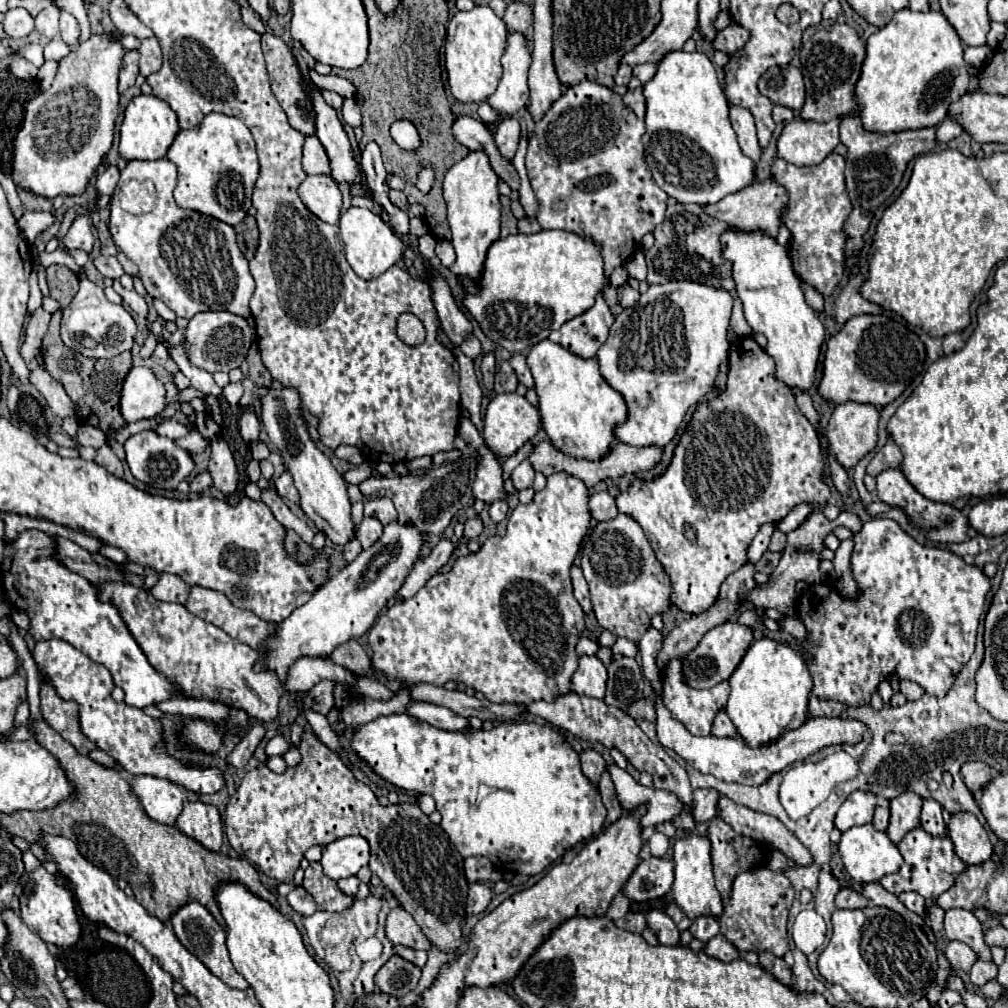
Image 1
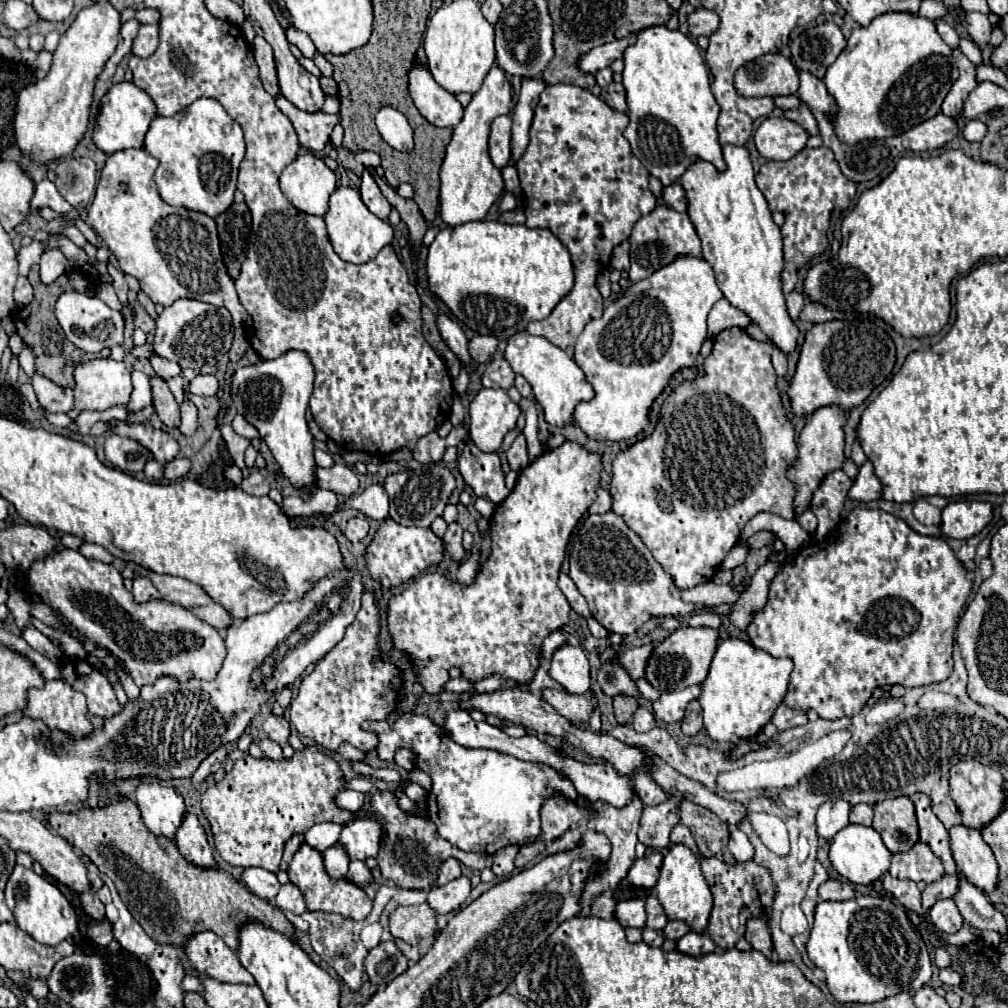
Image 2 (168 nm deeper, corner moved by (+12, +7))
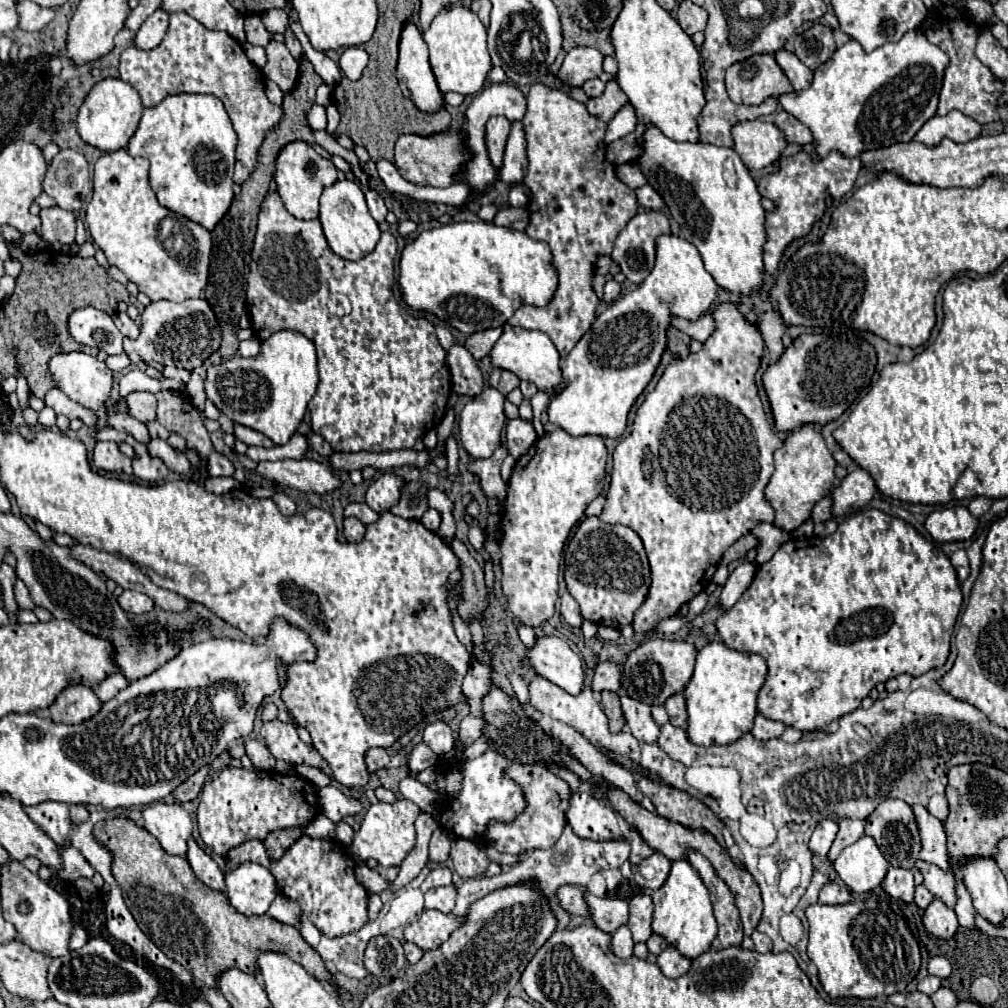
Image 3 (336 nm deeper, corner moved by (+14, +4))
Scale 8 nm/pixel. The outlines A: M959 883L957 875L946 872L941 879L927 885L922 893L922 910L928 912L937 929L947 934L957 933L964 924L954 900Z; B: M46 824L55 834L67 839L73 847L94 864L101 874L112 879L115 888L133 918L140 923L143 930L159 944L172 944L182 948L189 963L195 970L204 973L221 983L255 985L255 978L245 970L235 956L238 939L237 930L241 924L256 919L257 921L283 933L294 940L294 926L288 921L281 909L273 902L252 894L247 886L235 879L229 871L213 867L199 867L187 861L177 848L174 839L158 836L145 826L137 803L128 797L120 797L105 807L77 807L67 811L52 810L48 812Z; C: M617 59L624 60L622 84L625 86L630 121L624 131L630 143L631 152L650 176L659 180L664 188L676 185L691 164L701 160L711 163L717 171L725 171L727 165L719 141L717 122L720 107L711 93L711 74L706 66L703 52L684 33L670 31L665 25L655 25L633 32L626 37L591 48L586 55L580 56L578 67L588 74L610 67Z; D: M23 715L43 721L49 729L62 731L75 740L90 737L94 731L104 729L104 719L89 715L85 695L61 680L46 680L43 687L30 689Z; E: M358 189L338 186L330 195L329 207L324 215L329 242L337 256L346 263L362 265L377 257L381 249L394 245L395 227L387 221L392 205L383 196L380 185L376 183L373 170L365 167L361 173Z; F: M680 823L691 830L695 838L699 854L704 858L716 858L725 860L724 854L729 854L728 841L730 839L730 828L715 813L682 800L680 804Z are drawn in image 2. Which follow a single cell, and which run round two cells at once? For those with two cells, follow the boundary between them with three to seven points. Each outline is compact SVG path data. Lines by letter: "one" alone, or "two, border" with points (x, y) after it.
A: two, border (953, 898), (938, 900), (928, 911)
B: two, border (182, 947), (182, 943), (193, 932), (212, 930), (234, 950)
C: two, border (638, 32), (635, 36), (635, 42), (623, 52), (622, 58)
D: one
E: two, border (358, 189), (362, 202), (374, 214), (386, 221)
F: one

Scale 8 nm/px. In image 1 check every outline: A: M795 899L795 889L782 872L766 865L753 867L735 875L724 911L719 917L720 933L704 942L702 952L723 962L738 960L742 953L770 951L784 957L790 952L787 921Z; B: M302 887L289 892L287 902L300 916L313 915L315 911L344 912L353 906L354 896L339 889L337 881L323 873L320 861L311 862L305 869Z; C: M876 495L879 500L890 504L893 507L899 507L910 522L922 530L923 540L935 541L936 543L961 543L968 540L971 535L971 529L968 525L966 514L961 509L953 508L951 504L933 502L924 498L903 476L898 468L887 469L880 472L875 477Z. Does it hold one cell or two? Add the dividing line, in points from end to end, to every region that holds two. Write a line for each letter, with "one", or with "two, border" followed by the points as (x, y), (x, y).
A: two, border (719, 933), (730, 943), (741, 953)
B: two, border (302, 886), (313, 898), (318, 910)
C: one

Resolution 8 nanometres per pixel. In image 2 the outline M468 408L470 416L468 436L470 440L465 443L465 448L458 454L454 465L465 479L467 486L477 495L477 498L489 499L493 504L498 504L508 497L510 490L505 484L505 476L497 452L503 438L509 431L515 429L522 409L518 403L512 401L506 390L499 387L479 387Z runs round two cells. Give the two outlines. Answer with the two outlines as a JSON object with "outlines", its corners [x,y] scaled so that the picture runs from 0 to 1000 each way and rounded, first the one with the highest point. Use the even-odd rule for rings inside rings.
{"outlines":[[[[475,384],[464,405],[464,433],[481,449],[494,448],[499,435],[511,426],[518,409],[515,401],[495,384]]],[[[465,437],[450,461],[473,494],[485,495],[489,500],[494,500],[504,493],[506,486],[501,480],[493,448],[481,449]]]]}

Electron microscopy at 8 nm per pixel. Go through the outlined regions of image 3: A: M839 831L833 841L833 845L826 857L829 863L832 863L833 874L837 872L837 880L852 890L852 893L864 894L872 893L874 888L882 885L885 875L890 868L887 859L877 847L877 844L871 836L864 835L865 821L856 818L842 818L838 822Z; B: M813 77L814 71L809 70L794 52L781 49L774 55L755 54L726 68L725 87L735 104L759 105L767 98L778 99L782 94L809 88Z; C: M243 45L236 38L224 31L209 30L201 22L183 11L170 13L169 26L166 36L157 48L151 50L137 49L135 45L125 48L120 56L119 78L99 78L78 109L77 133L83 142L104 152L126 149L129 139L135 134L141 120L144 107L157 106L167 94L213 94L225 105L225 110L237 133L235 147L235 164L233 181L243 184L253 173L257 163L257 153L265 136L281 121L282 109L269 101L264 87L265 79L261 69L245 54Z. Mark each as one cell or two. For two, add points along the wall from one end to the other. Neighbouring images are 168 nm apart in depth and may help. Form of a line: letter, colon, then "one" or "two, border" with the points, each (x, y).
A: two, border (863, 835), (850, 843), (832, 863)
B: two, border (774, 55), (775, 62), (794, 90)
C: two, border (120, 76), (136, 91), (143, 107)

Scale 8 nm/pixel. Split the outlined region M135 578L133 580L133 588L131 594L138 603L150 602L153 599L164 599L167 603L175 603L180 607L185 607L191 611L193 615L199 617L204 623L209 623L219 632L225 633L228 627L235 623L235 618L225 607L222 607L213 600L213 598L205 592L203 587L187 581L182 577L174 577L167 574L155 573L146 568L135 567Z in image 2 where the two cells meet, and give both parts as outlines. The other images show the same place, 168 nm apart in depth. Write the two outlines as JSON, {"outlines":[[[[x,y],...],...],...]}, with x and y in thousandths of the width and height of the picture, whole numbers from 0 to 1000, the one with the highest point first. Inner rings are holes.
{"outlines":[[[[134,563],[134,571],[146,571],[166,598],[184,602],[202,618],[207,618],[217,627],[223,628],[233,618],[233,613],[203,587],[201,582],[181,572],[154,568],[145,563]]],[[[134,571],[131,581],[130,589],[132,589],[132,593],[137,598],[149,597],[152,594],[161,594],[158,585],[146,571]]]]}

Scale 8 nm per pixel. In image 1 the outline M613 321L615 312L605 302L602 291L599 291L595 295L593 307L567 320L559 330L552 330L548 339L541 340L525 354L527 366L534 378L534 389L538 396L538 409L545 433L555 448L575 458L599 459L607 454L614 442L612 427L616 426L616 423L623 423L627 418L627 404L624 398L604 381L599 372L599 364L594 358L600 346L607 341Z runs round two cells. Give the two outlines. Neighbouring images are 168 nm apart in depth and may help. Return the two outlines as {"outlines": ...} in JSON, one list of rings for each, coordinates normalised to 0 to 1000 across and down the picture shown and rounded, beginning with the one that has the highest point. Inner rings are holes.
{"outlines":[[[[597,289],[590,293],[588,305],[578,312],[563,317],[555,327],[548,327],[545,338],[577,356],[588,355],[595,343],[602,338],[604,327],[610,318],[610,310],[598,296]]],[[[545,336],[537,337],[521,352],[530,375],[537,418],[549,442],[570,454],[594,455],[602,450],[609,438],[607,424],[622,415],[622,401],[599,378],[591,355],[570,354]]]]}

